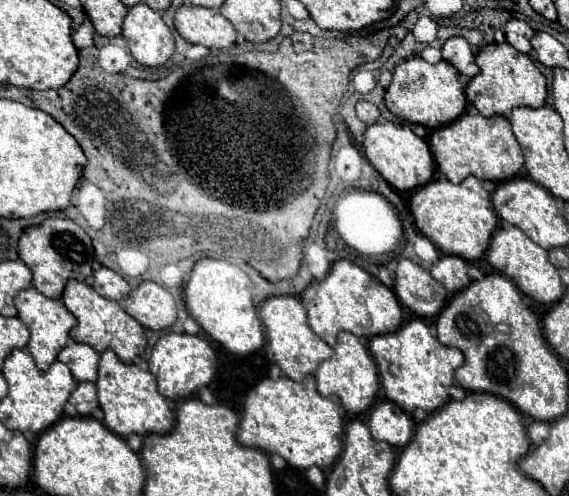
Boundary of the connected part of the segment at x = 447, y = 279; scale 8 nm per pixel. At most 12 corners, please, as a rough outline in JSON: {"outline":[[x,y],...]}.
{"outline":[[442,255],[430,275],[450,293],[464,289],[470,279],[462,257]]}

